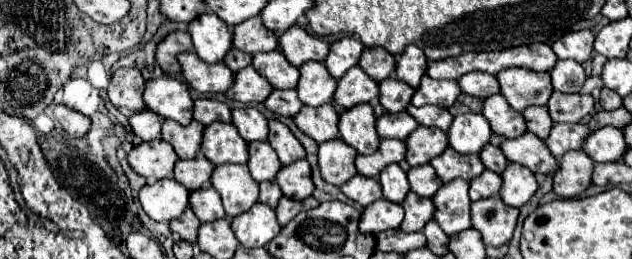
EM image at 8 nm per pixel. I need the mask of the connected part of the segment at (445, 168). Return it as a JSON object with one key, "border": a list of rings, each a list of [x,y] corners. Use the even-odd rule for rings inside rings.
{"border":[[[445,148],[429,164],[435,168],[437,176],[443,182],[449,182],[453,178],[463,178],[463,180],[469,182],[471,178],[477,178],[485,170],[479,156],[475,156],[475,154],[459,154],[455,150],[451,150],[451,148]]]}

